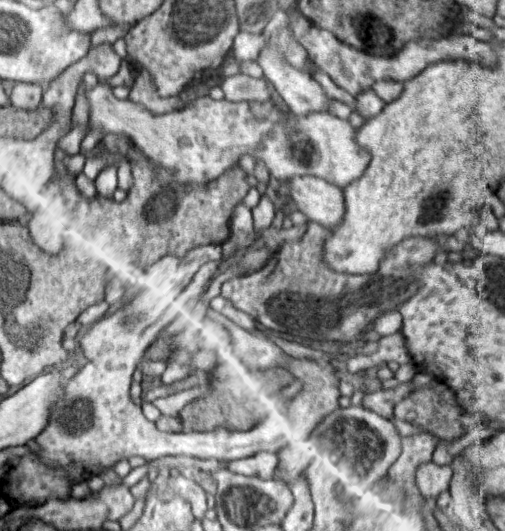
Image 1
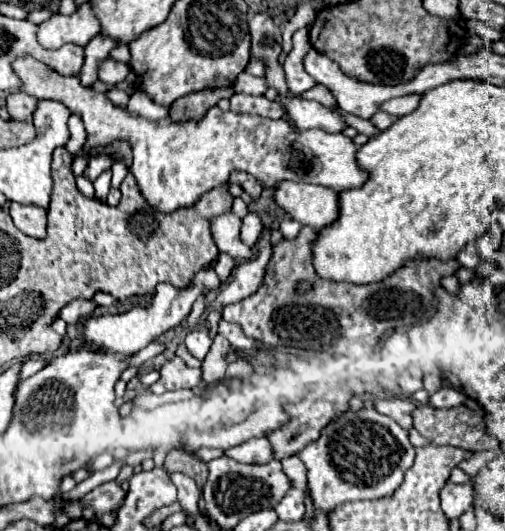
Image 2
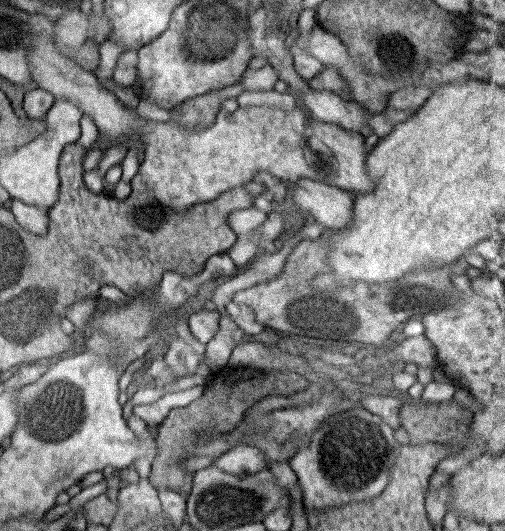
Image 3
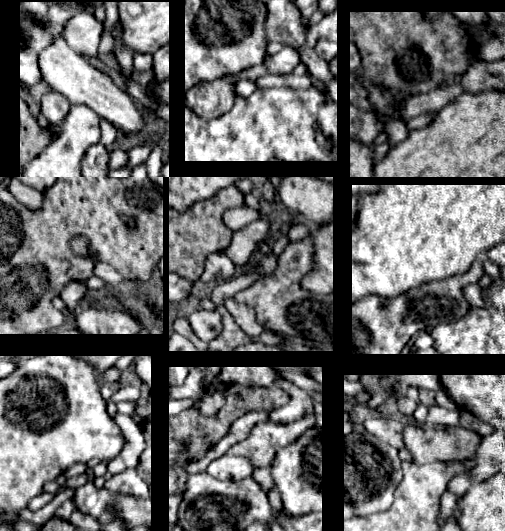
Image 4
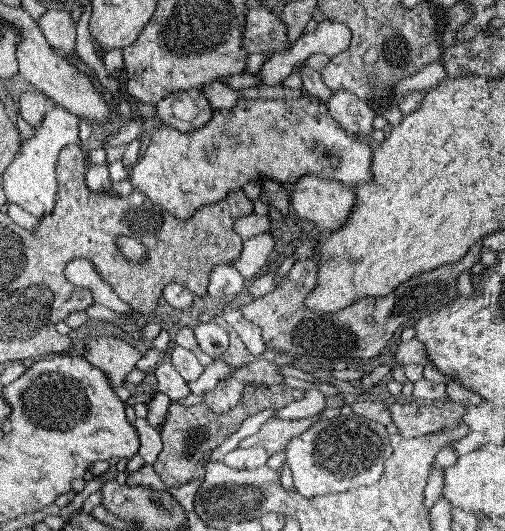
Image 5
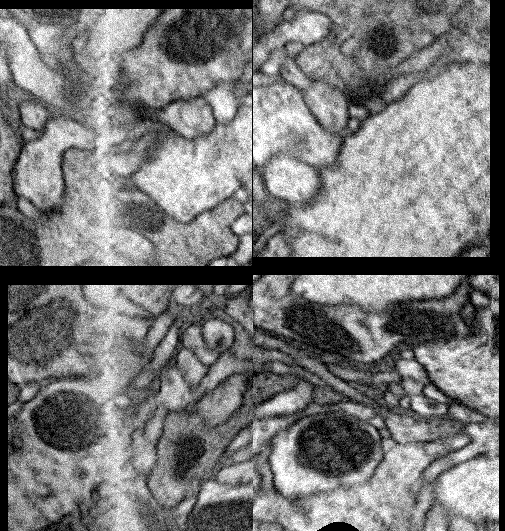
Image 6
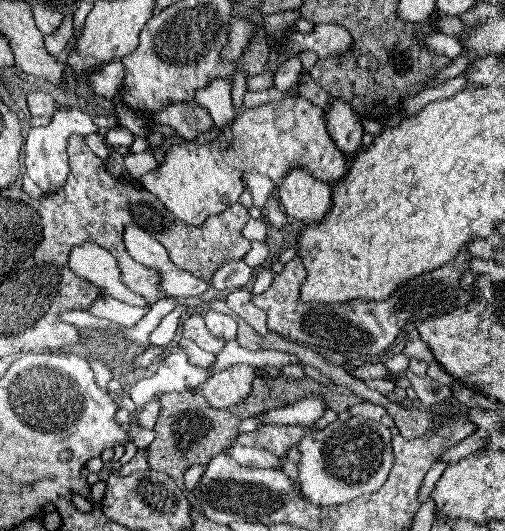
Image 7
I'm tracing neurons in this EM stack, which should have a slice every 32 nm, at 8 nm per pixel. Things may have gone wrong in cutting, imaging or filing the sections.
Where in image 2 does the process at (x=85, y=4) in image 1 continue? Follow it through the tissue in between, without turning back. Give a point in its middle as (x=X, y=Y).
(x=79, y=28)

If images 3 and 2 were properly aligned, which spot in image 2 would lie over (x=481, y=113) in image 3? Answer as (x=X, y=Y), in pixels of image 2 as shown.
(x=479, y=110)

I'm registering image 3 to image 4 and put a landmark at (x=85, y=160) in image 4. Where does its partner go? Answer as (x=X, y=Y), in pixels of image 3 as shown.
(x=63, y=158)

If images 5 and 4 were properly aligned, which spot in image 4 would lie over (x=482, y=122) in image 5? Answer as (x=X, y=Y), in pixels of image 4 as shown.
(x=495, y=140)

